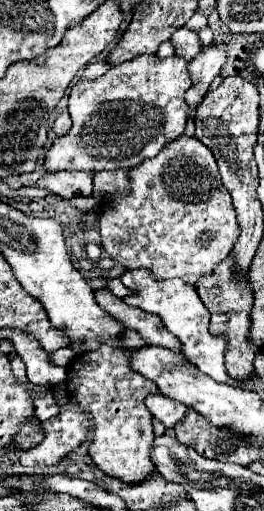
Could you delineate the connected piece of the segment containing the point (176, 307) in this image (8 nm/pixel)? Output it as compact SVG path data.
M136 268L136 270L126 270L122 276L120 276L122 284L132 290L130 296L124 298L126 304L130 306L138 306L142 308L144 312L150 312L150 314L156 314L160 316L162 324L180 340L180 346L182 346L182 352L184 356L198 366L200 372L208 374L210 378L214 378L216 382L224 382L224 384L238 384L236 380L232 380L226 370L224 370L224 348L226 348L226 342L224 338L214 338L210 336L208 332L208 324L210 324L210 314L206 310L206 306L202 304L198 292L194 290L192 284L180 280L180 278L174 278L174 280L162 280L158 282L154 278L154 274L148 270L148 268Z

